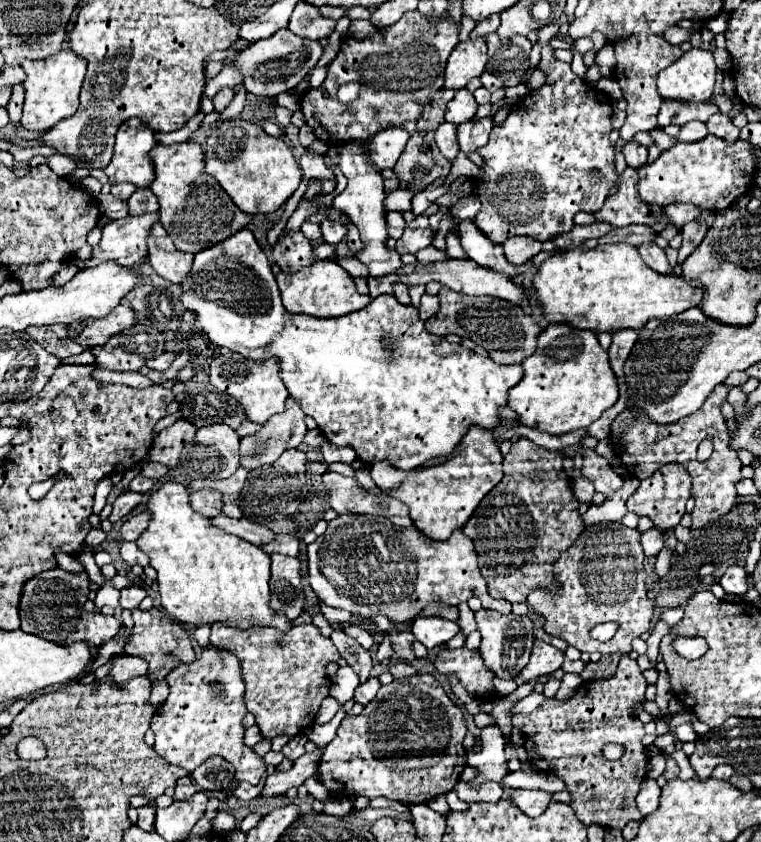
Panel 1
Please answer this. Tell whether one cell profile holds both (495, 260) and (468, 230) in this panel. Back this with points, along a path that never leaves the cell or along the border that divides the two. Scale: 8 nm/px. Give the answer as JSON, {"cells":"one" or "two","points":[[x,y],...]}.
{"cells":"one","points":[[477,251]]}

